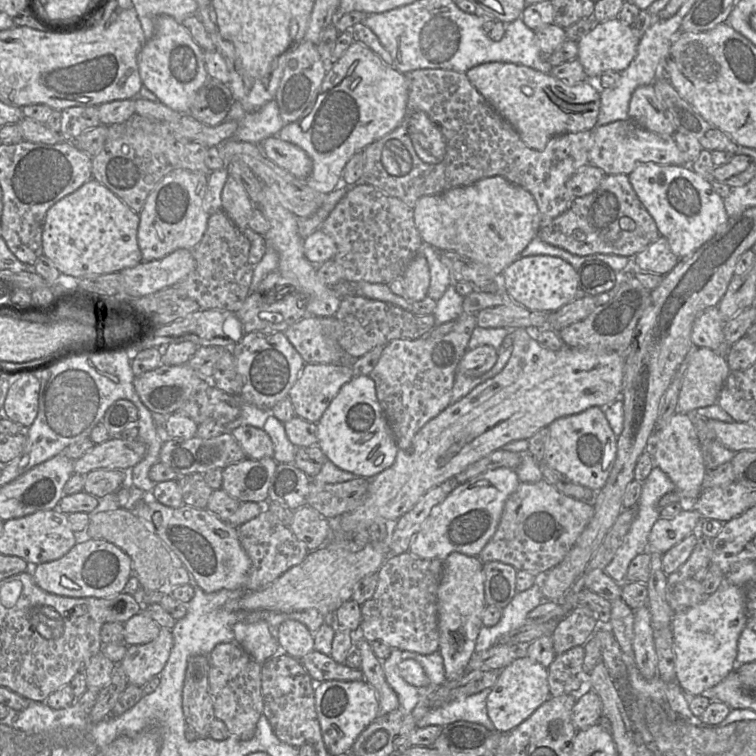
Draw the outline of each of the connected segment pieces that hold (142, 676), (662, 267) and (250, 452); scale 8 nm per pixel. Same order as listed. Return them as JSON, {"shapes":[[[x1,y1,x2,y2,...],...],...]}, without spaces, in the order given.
{"shapes":[[[161,628,157,638,149,643,128,646,119,664,125,671,129,684,141,687,152,677,159,675,172,647,172,631,167,628]],[[660,235,656,241,632,258,632,265,637,270,665,276,679,261,680,259,671,250,668,240]],[[240,426,230,433,240,444,246,458,252,460,273,458,273,442,263,429,253,426]]]}

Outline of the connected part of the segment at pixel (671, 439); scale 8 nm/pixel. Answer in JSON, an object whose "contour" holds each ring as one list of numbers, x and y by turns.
{"contour":[[677,411,663,428,654,431,645,449,645,452,650,453,654,465,669,476,675,485,675,491,686,503,695,501,701,495,706,474,705,461,692,416]]}

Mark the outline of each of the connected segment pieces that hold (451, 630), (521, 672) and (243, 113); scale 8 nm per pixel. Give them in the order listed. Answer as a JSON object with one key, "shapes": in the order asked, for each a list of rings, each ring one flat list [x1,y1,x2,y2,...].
{"shapes":[[[459,552,450,553,443,561,442,578,437,591,437,613,439,652,443,658,446,681,462,676,467,671,468,662,475,653,476,640,483,626,483,612,487,606,484,598,483,564,477,556,467,556]],[[523,654,498,673,497,681,487,699,487,714,494,730,500,734,508,733,525,721,539,706,549,698,548,669]],[[234,100,226,119,235,120,238,124,232,138,259,146,265,139,277,136,284,127,275,100,254,111,246,111,238,101]]]}

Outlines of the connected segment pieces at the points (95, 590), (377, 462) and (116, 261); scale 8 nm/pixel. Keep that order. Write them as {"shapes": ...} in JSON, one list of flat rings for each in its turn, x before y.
{"shapes":[[[105,540,77,543,58,560,31,565,36,584,46,592,73,598,112,598,122,593,132,576,131,558,118,546]],[[368,376,353,377,331,401,317,426,317,445,329,461,358,478,373,478,391,467,398,447,376,396,374,381]],[[91,178,47,211,42,233,43,255,53,262,67,280,119,273,143,261,137,240,139,222,138,213,134,212,106,186]]]}

